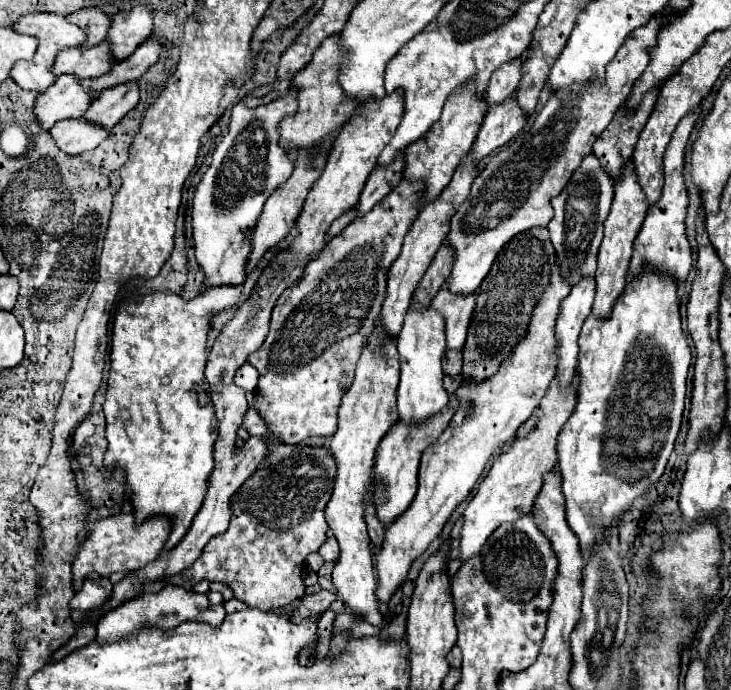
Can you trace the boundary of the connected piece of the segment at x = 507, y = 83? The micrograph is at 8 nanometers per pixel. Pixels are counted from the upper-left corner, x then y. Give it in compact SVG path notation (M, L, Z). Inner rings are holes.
M517 59L517 63L509 63L509 67L499 67L493 73L493 79L489 81L489 87L485 91L485 103L491 107L509 99L517 89L519 75L521 75L521 59Z

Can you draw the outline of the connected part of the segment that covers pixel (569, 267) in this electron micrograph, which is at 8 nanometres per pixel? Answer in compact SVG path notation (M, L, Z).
M587 155L573 173L565 191L561 191L561 195L551 201L555 215L549 221L547 229L551 235L551 243L557 251L561 277L569 285L579 283L583 277L595 277L597 251L603 237L603 221L609 215L611 199L613 199L613 183L609 183L609 175L601 171L601 165L597 163L595 155Z

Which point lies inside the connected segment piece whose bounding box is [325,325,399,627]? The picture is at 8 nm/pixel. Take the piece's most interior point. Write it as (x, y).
(368, 410)

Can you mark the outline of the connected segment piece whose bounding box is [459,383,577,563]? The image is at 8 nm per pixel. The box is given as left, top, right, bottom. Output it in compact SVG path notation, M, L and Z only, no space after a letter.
M551 383L549 391L541 399L541 405L539 405L541 415L539 415L539 423L535 431L529 433L525 439L517 439L515 443L511 443L511 447L495 459L491 471L487 473L475 497L469 501L467 509L463 511L463 525L461 525L461 539L459 539L459 561L461 563L475 557L481 551L481 547L485 545L485 541L489 539L489 535L501 523L517 521L531 511L535 497L541 491L543 475L553 471L557 465L557 453L555 453L557 437L559 437L561 427L573 413L573 407L577 403L575 399L577 399L577 393L573 387L569 387L569 391L561 395L561 391L557 391L557 387L553 387Z

